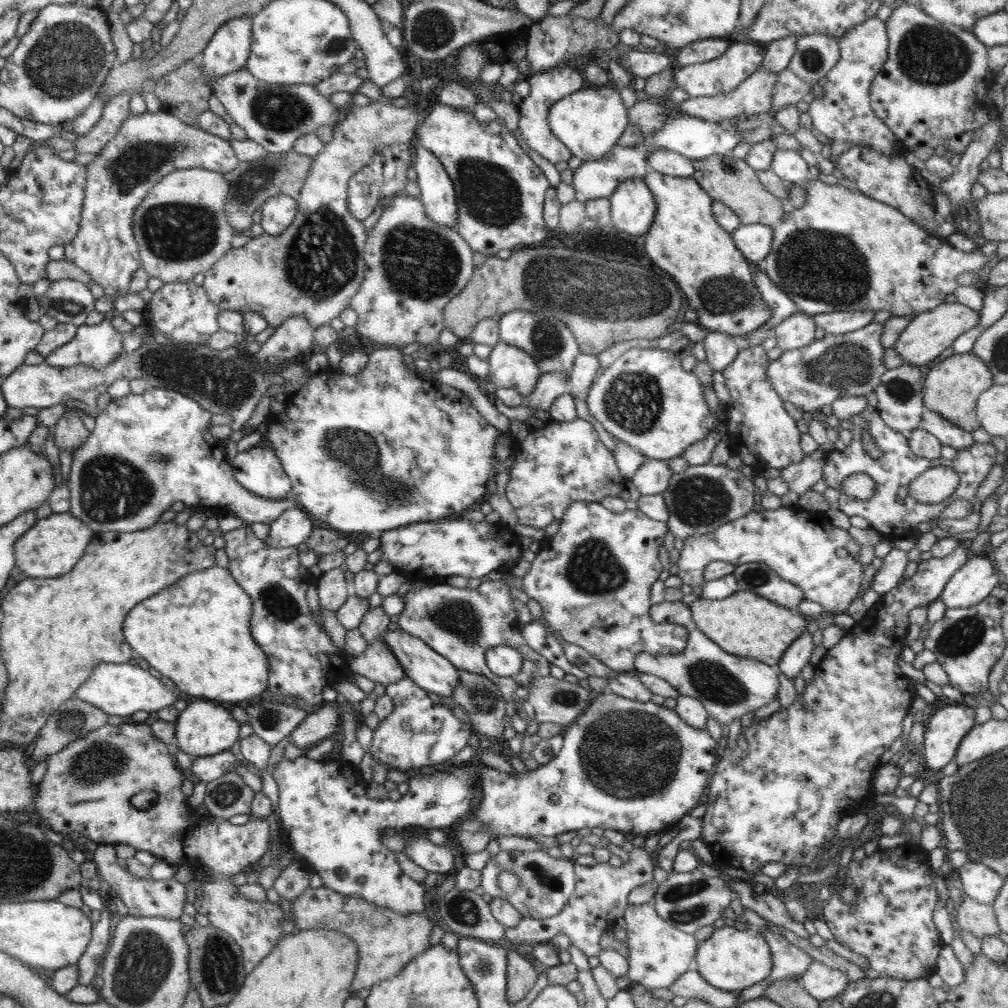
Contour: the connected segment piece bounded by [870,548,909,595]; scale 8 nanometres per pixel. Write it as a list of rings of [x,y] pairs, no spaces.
[[[893,548],[882,562],[883,564],[876,571],[870,586],[879,595],[890,592],[901,581],[909,559],[907,558],[907,552]]]

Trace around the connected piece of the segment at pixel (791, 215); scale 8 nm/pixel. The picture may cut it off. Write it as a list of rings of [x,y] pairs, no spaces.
[[[809,178],[804,182],[806,195],[806,202],[800,208],[788,207],[787,215],[783,217],[773,227],[773,241],[771,244],[770,252],[763,258],[764,268],[762,268],[762,262],[760,262],[760,270],[764,270],[768,279],[772,283],[776,284],[784,294],[789,297],[798,305],[801,312],[806,315],[813,316],[816,314],[822,314],[827,312],[844,312],[855,310],[873,310],[878,312],[879,310],[887,310],[891,312],[891,316],[914,316],[920,313],[925,313],[927,310],[932,310],[937,306],[944,303],[945,296],[953,293],[958,287],[957,278],[966,272],[977,272],[985,264],[987,264],[987,257],[982,255],[981,251],[964,252],[954,248],[946,239],[942,239],[936,235],[931,235],[924,228],[918,226],[915,222],[912,222],[909,218],[906,218],[905,214],[902,214],[898,209],[893,206],[888,206],[883,202],[878,202],[866,196],[858,189],[848,189],[840,185],[826,184],[818,179]]]

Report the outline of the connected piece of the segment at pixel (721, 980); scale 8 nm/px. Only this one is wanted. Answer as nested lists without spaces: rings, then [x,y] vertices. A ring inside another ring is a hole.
[[[736,906],[727,907],[722,918],[724,927],[714,928],[713,933],[706,941],[699,943],[696,950],[694,967],[710,986],[729,992],[740,992],[744,988],[764,982],[772,973],[772,954],[769,944],[760,929],[747,929],[745,908]]]

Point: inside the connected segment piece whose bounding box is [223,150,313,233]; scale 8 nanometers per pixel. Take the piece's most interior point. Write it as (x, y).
(251, 183)

